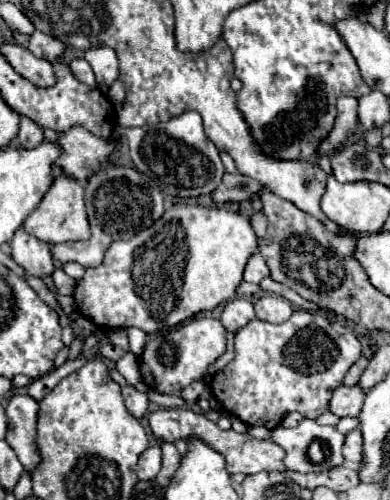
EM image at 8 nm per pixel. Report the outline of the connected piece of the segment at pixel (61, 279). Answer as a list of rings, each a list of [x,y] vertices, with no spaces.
[[[56,267],[54,273],[52,273],[52,277],[54,277],[54,285],[58,287],[58,293],[60,295],[72,295],[76,281],[72,277],[68,277],[62,267]]]

